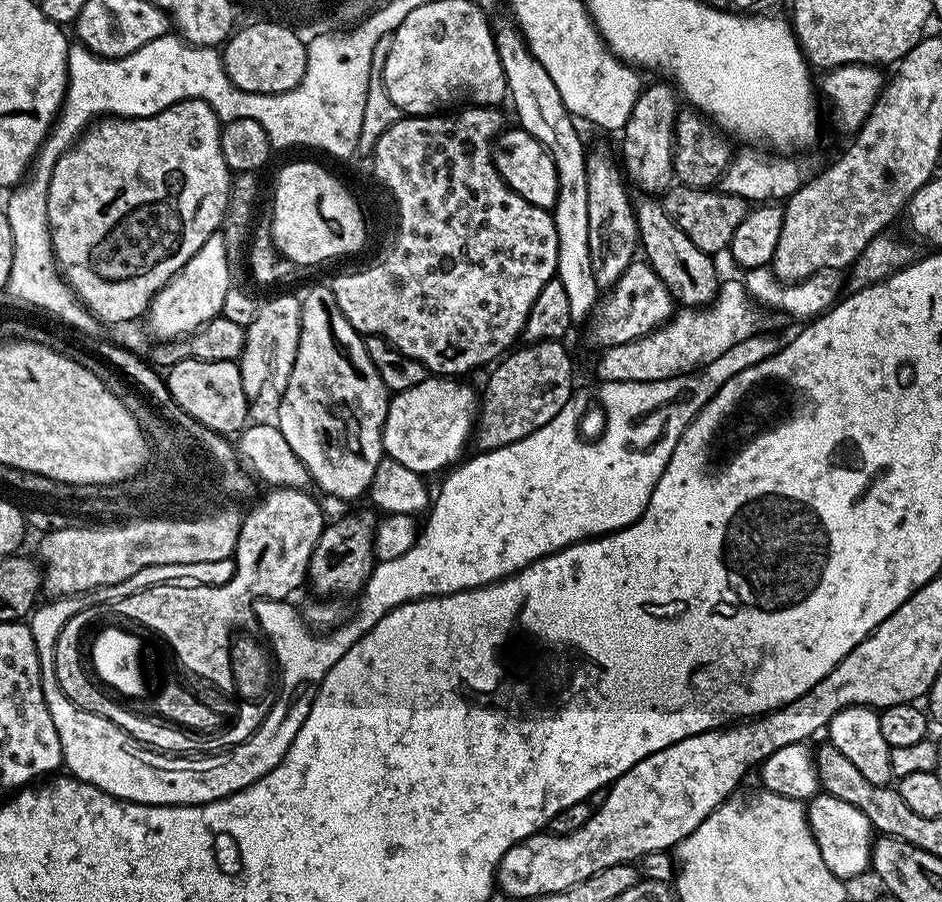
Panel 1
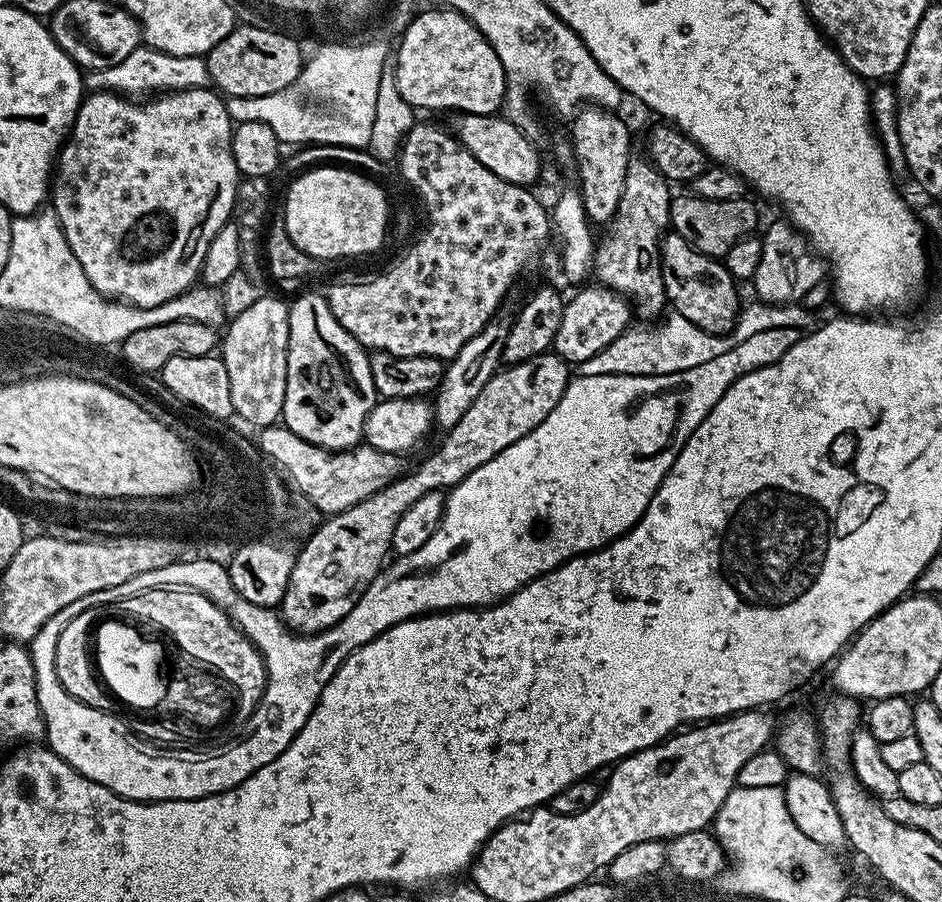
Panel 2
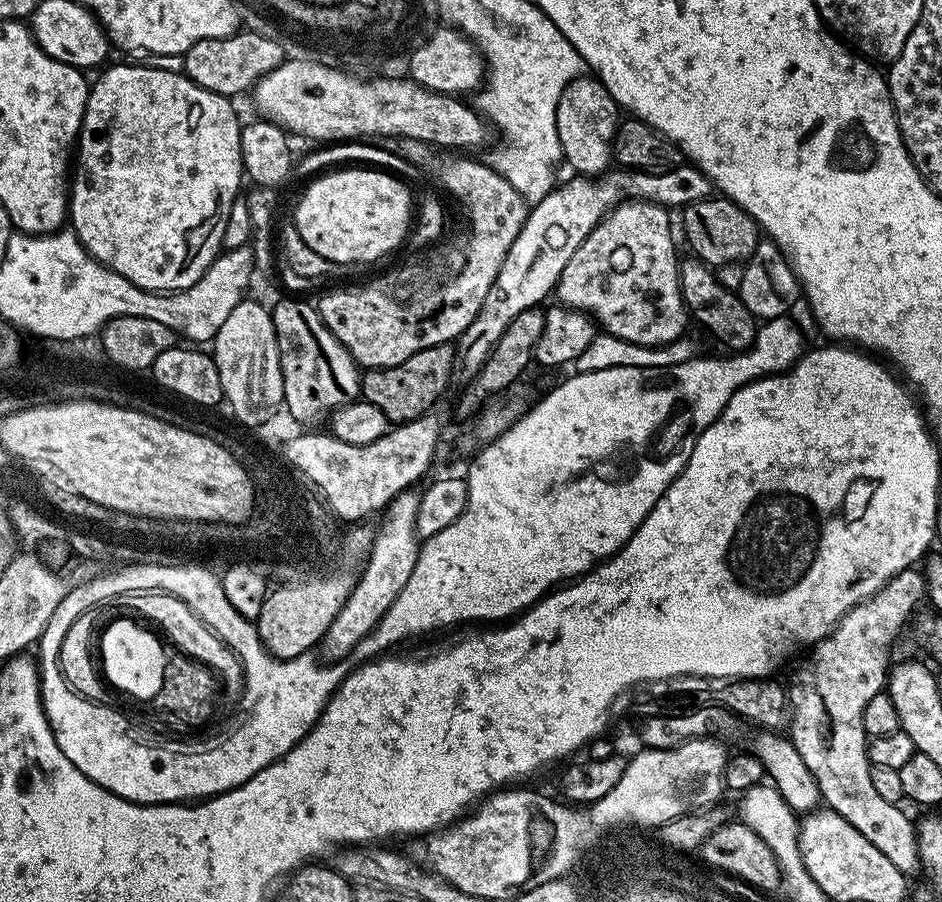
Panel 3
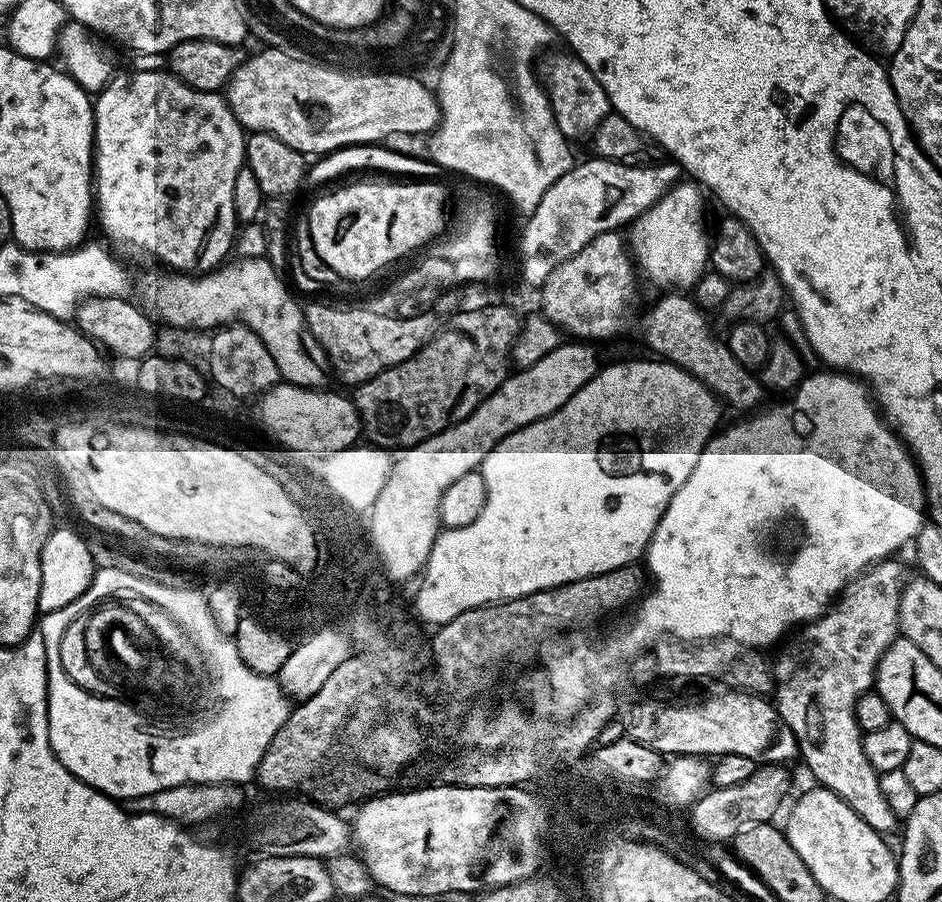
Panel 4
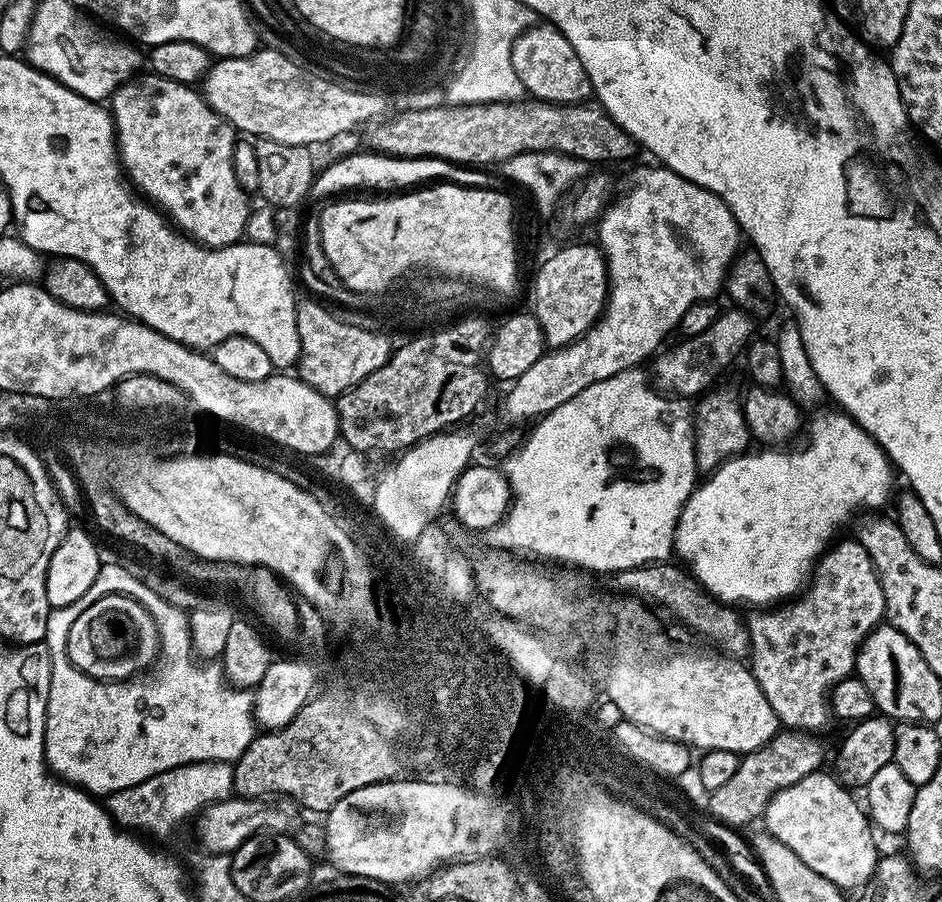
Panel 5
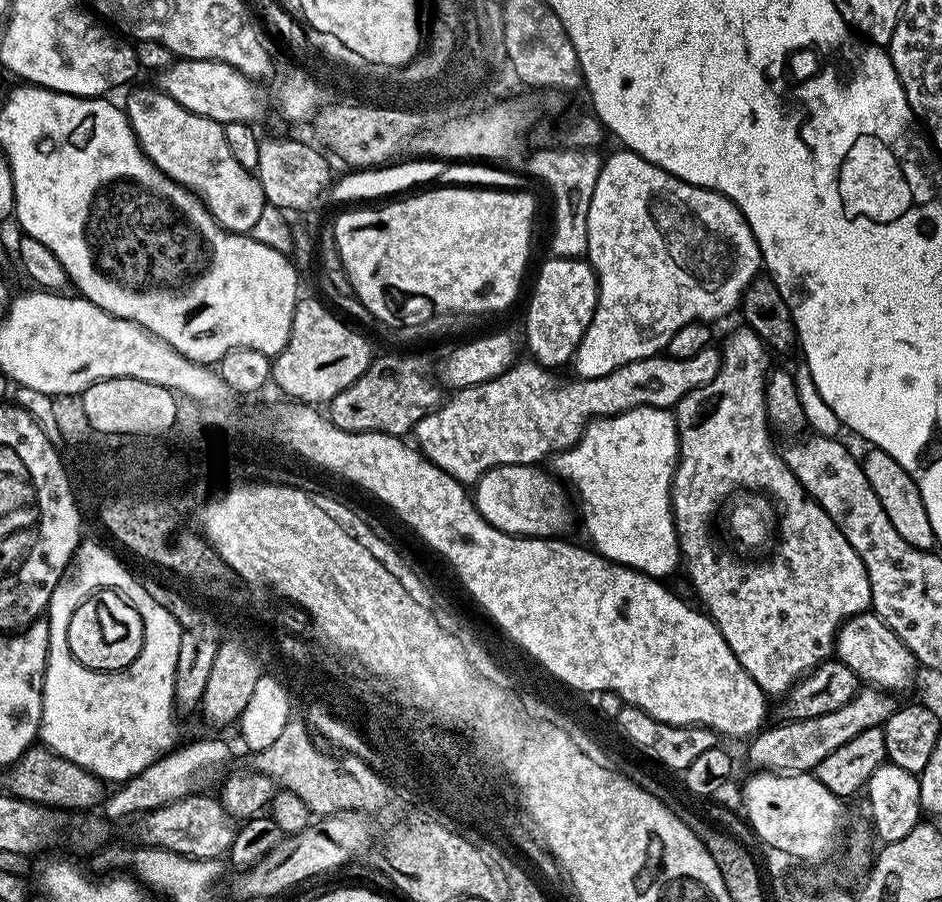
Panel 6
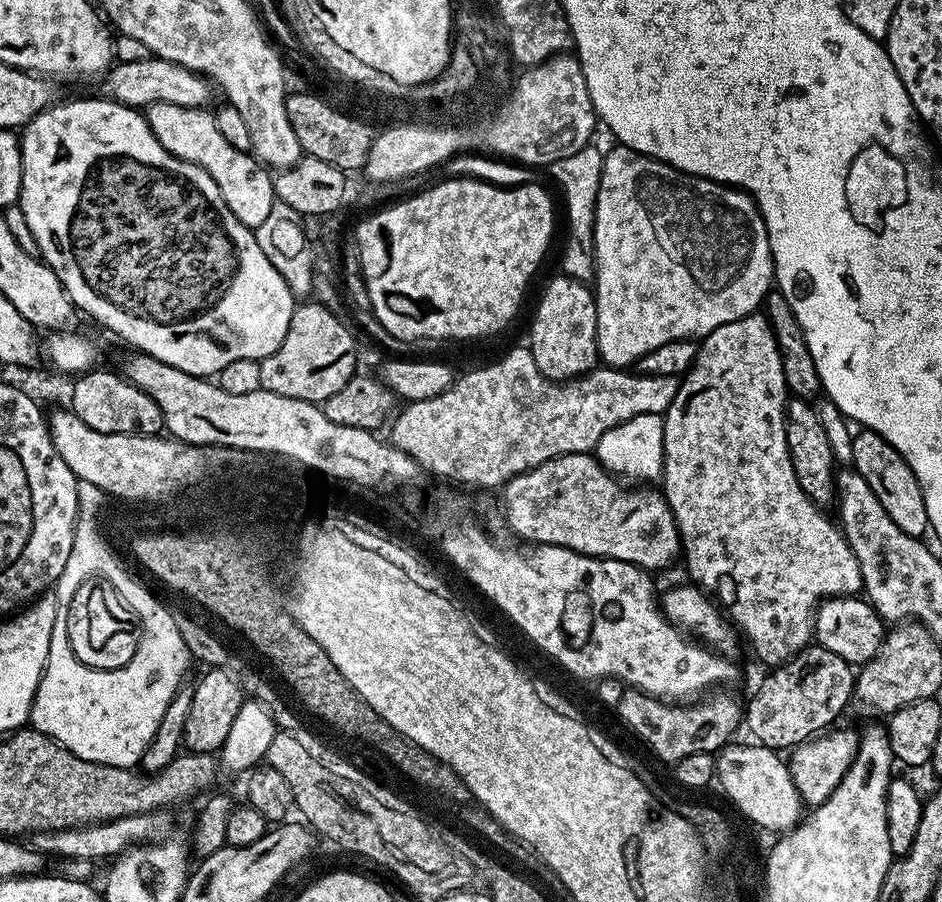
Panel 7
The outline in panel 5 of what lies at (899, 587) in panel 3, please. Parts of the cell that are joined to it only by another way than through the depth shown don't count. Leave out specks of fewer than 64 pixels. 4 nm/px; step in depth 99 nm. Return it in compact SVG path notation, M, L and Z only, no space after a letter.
M858 542L839 544L820 557L803 594L783 606L753 611L756 613L746 620L752 643L752 677L758 682L762 694L766 694L766 702L770 702L785 729L815 733L818 730L816 728L827 726L830 721L829 693L832 687L855 673L860 643L885 619L886 598L882 594L882 582L874 570L874 562L870 562L870 554L866 554Z

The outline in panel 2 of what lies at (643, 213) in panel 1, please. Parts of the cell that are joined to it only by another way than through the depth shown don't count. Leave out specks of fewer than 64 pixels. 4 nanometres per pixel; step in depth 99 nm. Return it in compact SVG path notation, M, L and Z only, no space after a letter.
M669 231L661 239L659 246L664 298L671 311L710 335L728 335L742 309L742 299L740 300L739 294L736 293L737 281L733 280L726 270L723 259L694 250L694 246L686 242L686 238L673 231Z

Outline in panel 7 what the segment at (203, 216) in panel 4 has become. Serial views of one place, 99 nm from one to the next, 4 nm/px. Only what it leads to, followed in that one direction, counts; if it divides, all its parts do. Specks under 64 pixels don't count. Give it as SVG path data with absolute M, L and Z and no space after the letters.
M150 104L146 109L148 125L162 142L170 154L182 158L186 162L194 162L218 182L218 190L222 190L222 198L226 198L226 206L247 228L262 226L265 218L270 218L270 210L277 203L276 191L272 185L273 173L256 159L255 155L234 150L222 134L216 129L216 117L204 108L187 108L173 104Z

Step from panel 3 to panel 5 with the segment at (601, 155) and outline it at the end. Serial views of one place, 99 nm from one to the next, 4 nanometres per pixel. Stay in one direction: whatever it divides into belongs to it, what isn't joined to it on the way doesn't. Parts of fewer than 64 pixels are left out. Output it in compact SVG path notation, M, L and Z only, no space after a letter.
M537 22L516 39L512 47L514 74L522 82L531 99L545 100L548 104L582 104L593 95L592 84L584 73L574 46L552 24Z

